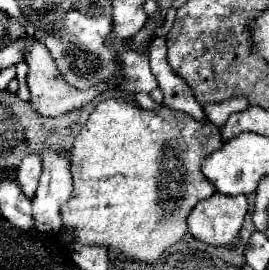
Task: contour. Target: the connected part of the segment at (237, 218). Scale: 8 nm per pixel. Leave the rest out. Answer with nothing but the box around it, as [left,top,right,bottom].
[188,192,248,246]

